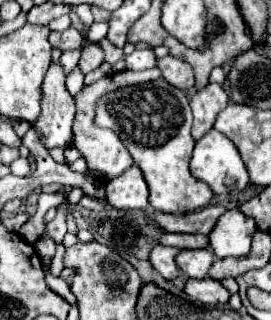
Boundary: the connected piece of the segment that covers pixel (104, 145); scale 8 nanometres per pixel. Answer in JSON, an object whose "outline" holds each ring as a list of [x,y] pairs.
{"outline":[[[158,67],[146,69],[146,71],[122,71],[122,73],[114,73],[112,77],[98,79],[96,83],[82,87],[82,91],[74,97],[74,103],[76,103],[76,119],[74,119],[74,125],[72,125],[72,133],[74,133],[72,145],[74,145],[74,147],[80,151],[80,155],[86,159],[88,169],[96,169],[96,171],[100,171],[106,179],[114,179],[114,177],[118,177],[120,173],[124,173],[130,165],[134,165],[128,149],[122,145],[122,141],[118,139],[118,135],[114,135],[110,129],[98,129],[98,127],[92,125],[92,115],[94,115],[94,103],[96,103],[96,99],[98,99],[102,93],[108,93],[108,91],[112,91],[112,89],[120,89],[120,87],[126,87],[126,85],[148,83],[148,81],[158,79],[158,77],[162,77],[162,73],[160,73]]]}

